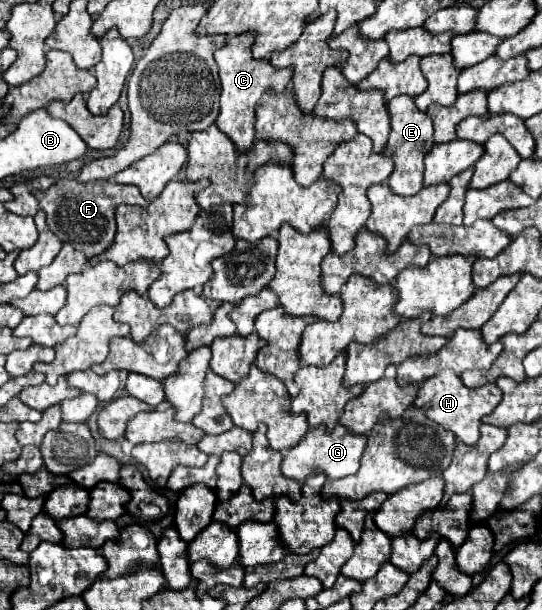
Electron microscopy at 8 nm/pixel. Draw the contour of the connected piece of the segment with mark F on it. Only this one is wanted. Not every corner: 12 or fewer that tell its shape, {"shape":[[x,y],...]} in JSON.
{"shape":[[59,180],[43,192],[49,230],[87,258],[113,244],[137,186]]}

